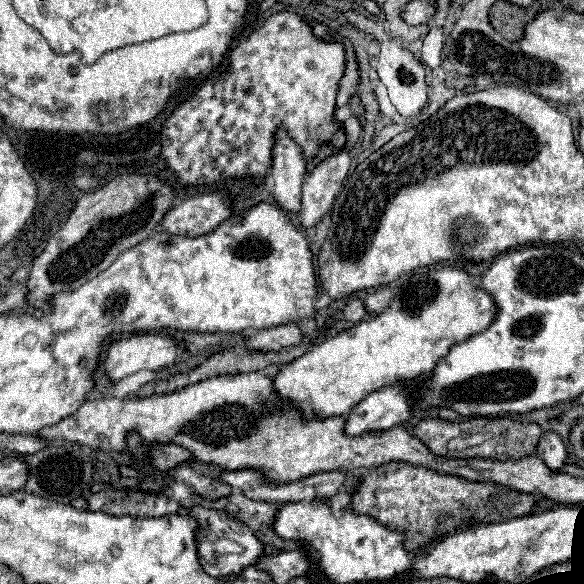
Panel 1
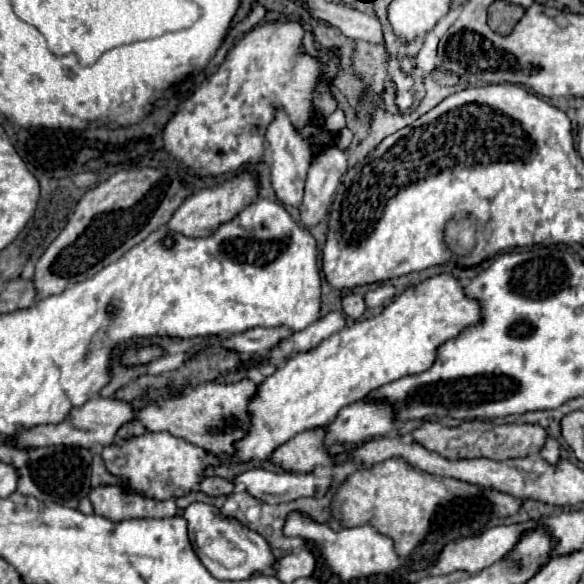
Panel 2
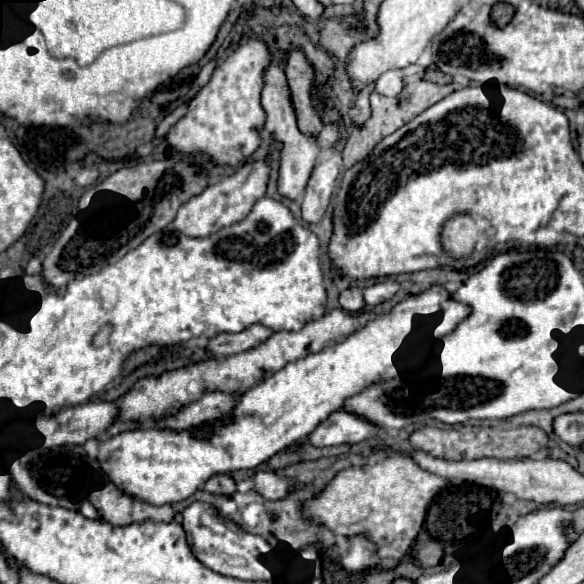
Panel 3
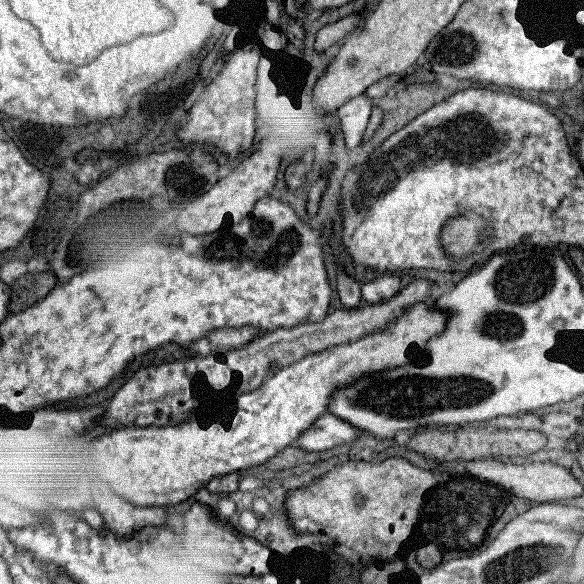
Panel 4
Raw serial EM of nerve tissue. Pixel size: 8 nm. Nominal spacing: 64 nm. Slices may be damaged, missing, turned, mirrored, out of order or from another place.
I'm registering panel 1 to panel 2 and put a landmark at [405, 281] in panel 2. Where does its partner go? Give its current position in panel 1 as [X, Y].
[405, 281]

